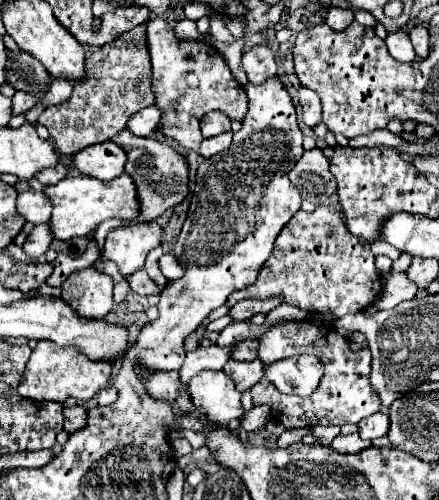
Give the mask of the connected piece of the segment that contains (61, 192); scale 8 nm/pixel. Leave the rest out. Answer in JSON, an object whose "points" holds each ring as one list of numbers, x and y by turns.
{"points":[[123,173,121,177,105,183,93,177,65,177,57,185,45,187,45,193,53,201,51,213,51,231,55,239,67,241,71,237,83,237,93,233,101,221,105,219,121,219,121,221,135,221,141,215,137,185,133,179]]}

